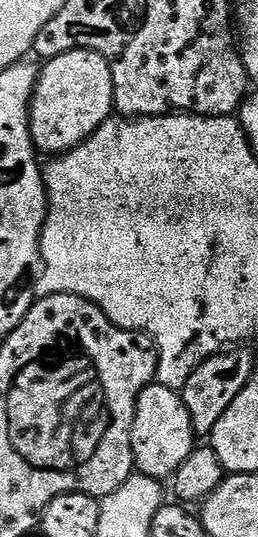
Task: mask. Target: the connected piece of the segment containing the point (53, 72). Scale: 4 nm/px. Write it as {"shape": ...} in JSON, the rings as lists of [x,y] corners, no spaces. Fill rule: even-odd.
{"shape":[[[75,49],[43,62],[32,96],[32,141],[41,154],[63,155],[81,145],[114,113],[112,67],[94,51]]]}

